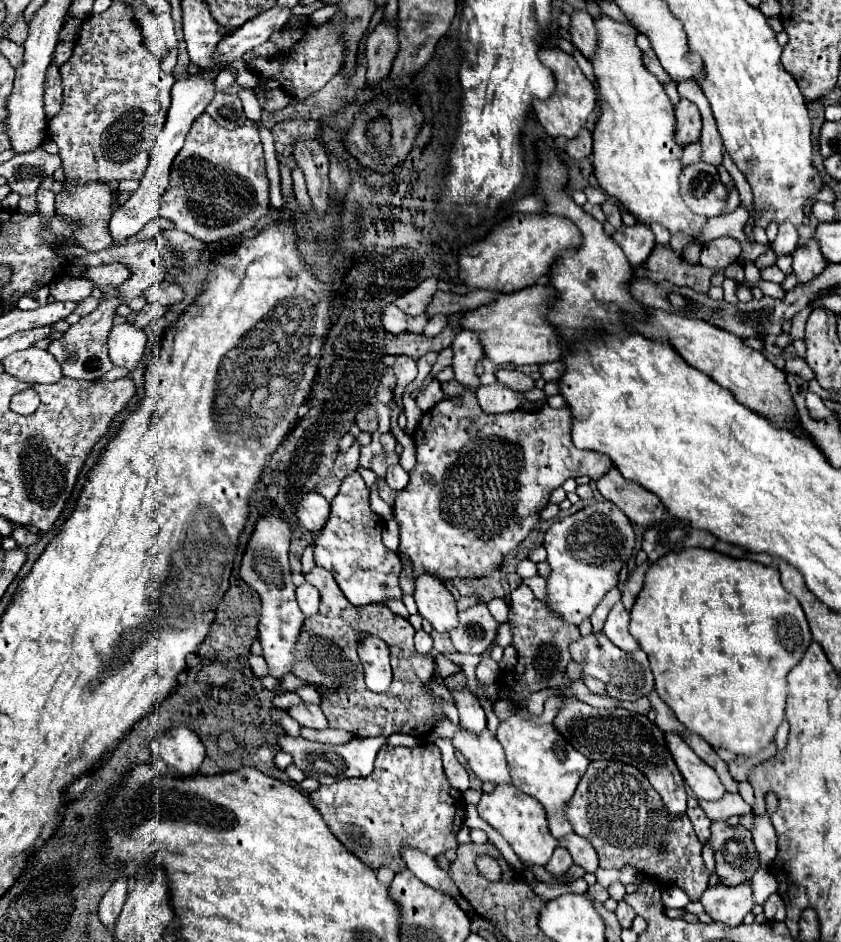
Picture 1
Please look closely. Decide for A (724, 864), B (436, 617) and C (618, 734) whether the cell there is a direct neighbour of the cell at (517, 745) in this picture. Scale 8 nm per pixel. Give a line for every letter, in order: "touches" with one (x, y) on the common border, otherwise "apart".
A: apart
B: apart
C: touches (569, 742)

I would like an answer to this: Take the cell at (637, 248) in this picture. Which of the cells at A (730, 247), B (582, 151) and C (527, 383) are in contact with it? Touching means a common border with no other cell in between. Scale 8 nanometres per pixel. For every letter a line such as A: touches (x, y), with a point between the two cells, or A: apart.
A: apart
B: apart
C: apart

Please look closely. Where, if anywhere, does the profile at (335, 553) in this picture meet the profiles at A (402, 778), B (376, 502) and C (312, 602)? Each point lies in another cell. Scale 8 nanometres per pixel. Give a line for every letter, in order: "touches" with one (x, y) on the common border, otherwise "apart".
A: apart
B: touches (372, 509)
C: apart

